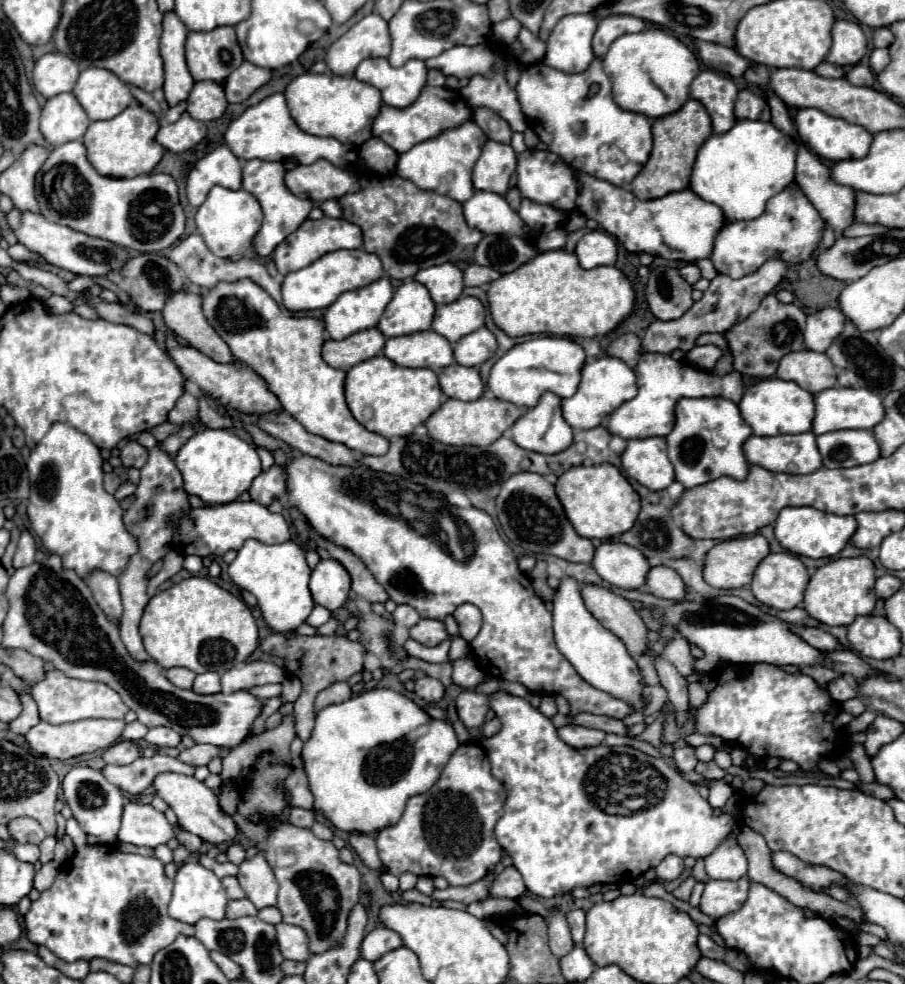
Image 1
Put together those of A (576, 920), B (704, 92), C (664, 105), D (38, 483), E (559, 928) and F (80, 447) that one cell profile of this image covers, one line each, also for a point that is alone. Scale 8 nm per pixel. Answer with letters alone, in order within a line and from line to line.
A
B
C
D F
E

